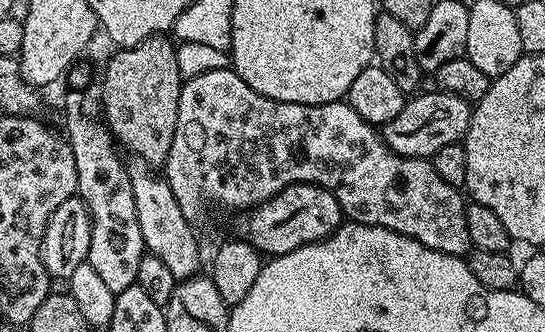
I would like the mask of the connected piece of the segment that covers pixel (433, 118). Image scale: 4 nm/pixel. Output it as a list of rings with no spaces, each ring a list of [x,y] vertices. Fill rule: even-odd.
[[[419,92],[411,96],[400,115],[396,115],[396,119],[392,119],[387,125],[381,126],[380,132],[387,147],[402,157],[430,159],[442,147],[459,143],[465,138],[472,112],[471,102],[457,97],[456,94],[431,92]]]

